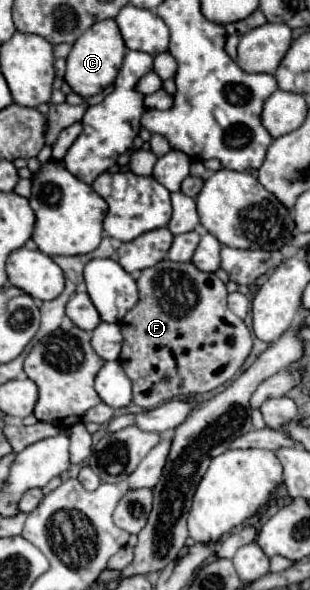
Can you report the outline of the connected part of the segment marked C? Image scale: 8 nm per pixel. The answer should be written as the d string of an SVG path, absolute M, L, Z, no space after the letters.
M106 20L106 22L96 22L90 30L86 30L86 34L82 34L82 38L78 38L78 42L74 44L72 52L66 58L66 82L70 84L70 88L80 94L82 98L94 96L94 94L102 94L116 78L122 60L126 54L126 44L120 36L118 24L114 20Z

